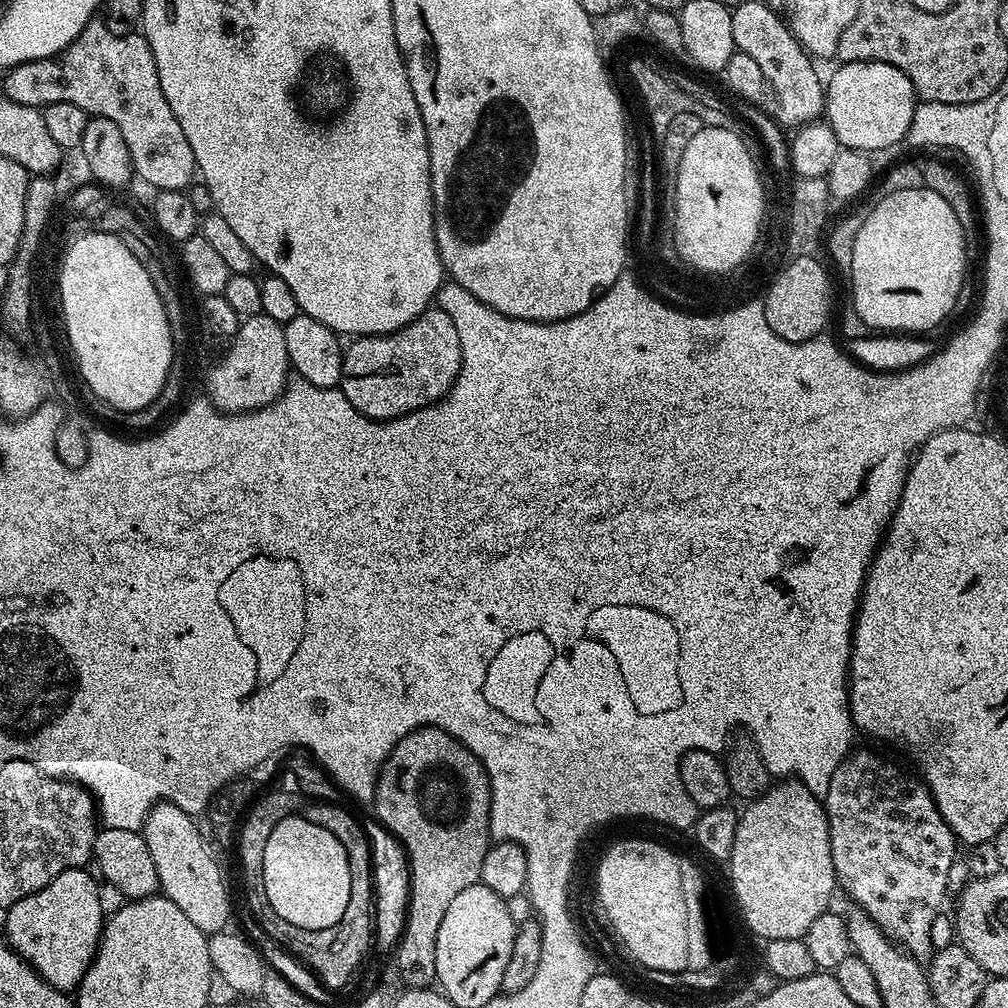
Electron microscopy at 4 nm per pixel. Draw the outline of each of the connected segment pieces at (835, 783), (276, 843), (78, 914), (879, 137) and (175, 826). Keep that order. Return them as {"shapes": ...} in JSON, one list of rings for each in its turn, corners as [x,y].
{"shapes":[[[[849,751],[838,770],[834,770],[830,790],[822,798],[839,887],[893,942],[915,960],[927,962],[934,951],[930,930],[935,916],[945,907],[950,866],[958,858],[956,835],[946,826],[927,784],[915,775],[907,776],[898,765],[883,760],[876,752],[856,751]]],[[[293,814],[274,826],[274,834],[266,842],[262,885],[268,904],[294,921],[294,926],[319,927],[331,924],[343,912],[353,869],[348,851],[330,830],[310,822],[302,814]]],[[[87,867],[71,868],[58,874],[58,878],[51,880],[42,890],[14,902],[14,906],[7,909],[5,915],[8,917],[4,920],[2,932],[8,937],[8,943],[38,976],[60,992],[71,993],[79,986],[80,979],[92,965],[96,947],[104,935],[106,911],[104,912],[104,904],[100,901],[100,888],[96,885],[97,877],[95,875],[92,877],[88,871]]],[[[850,62],[840,64],[837,69],[837,72],[826,80],[826,123],[834,130],[840,145],[876,154],[879,148],[892,148],[899,140],[901,143],[910,130],[910,118],[914,118],[914,110],[918,103],[910,78],[906,78],[902,70],[886,62]]],[[[161,802],[149,810],[148,817],[144,819],[142,835],[150,850],[150,858],[154,858],[154,870],[158,870],[159,891],[168,896],[170,902],[174,902],[174,906],[178,906],[178,910],[182,910],[182,914],[186,914],[186,918],[190,918],[190,922],[198,926],[198,930],[205,934],[223,932],[229,927],[228,915],[232,912],[228,905],[228,888],[220,877],[220,868],[216,865],[215,858],[208,853],[208,848],[192,820],[195,819],[186,810]]]]}

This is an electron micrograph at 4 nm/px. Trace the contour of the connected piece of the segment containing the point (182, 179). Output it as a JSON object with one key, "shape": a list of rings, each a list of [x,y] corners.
{"shape":[[[93,18],[82,30],[82,34],[70,46],[63,48],[57,56],[41,60],[25,60],[15,65],[2,80],[2,87],[14,102],[22,106],[43,109],[54,102],[71,102],[78,106],[89,117],[101,116],[110,118],[110,122],[122,130],[122,138],[126,138],[126,146],[130,146],[132,171],[152,187],[152,190],[179,192],[187,189],[192,176],[197,175],[194,150],[190,150],[190,142],[186,142],[186,134],[182,134],[182,126],[178,126],[178,118],[174,118],[174,110],[170,110],[170,102],[166,102],[166,94],[162,94],[162,86],[158,82],[158,66],[154,66],[154,54],[143,35],[115,36],[104,25],[103,19]]]}

